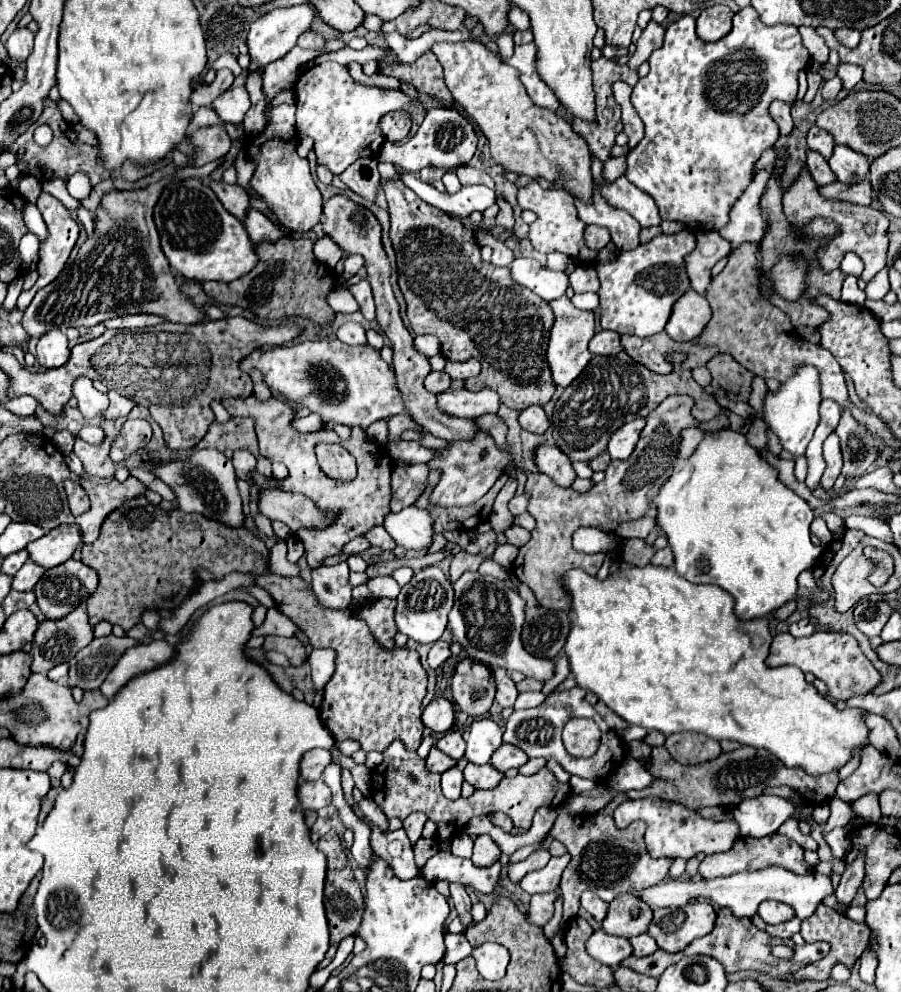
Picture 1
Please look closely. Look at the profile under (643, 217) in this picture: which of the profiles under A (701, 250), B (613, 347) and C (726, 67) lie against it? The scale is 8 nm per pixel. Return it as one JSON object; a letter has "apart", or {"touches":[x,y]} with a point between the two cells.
{"A":"apart","B":"apart","C":{"touches":[645,193]}}

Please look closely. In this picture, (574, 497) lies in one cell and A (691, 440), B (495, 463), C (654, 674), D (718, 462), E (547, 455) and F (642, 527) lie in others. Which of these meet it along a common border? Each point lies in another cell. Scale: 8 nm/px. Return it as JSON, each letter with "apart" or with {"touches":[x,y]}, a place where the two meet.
{"A":{"touches":[680,439]},"B":"apart","C":{"touches":[567,588]},"D":{"touches":[657,492]},"E":{"touches":[553,480]},"F":{"touches":[631,520]}}

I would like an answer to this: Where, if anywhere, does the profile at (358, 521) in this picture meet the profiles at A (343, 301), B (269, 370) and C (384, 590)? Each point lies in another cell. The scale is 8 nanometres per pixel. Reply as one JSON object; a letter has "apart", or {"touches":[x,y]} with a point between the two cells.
{"A":"apart","B":{"touches":[289,402]},"C":"apart"}

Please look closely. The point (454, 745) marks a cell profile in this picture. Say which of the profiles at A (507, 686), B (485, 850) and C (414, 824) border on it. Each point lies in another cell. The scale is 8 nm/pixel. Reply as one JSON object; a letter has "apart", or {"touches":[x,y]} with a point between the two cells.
{"A":"apart","B":"apart","C":"apart"}

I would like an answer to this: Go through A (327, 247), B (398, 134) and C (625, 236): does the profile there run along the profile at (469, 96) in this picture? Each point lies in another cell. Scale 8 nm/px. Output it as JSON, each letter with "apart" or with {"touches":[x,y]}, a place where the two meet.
{"A":"apart","B":"apart","C":{"touches":[591,196]}}

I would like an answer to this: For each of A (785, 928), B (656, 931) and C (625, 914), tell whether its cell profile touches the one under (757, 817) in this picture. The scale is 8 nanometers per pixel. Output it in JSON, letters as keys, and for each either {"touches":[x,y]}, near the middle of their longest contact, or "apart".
{"A":"apart","B":"apart","C":"apart"}

